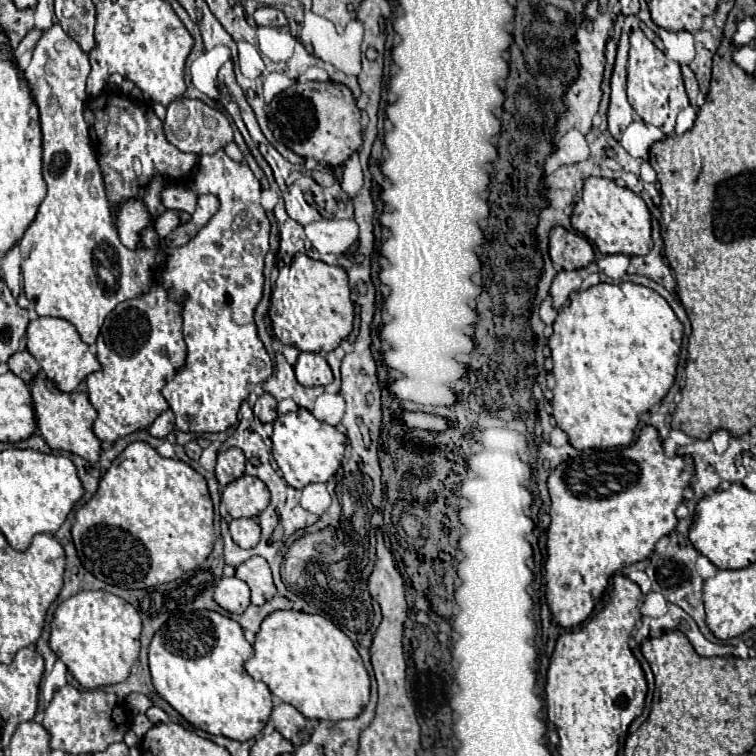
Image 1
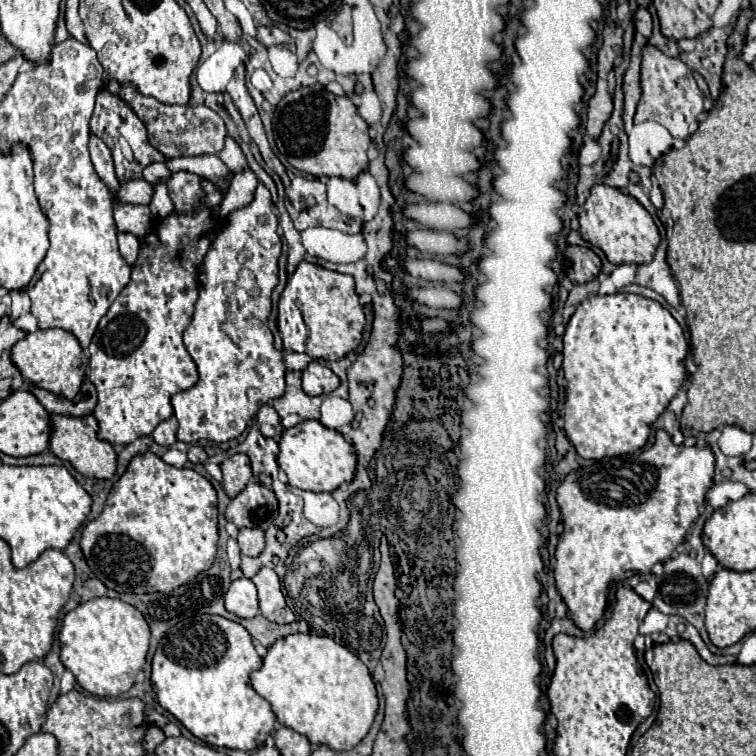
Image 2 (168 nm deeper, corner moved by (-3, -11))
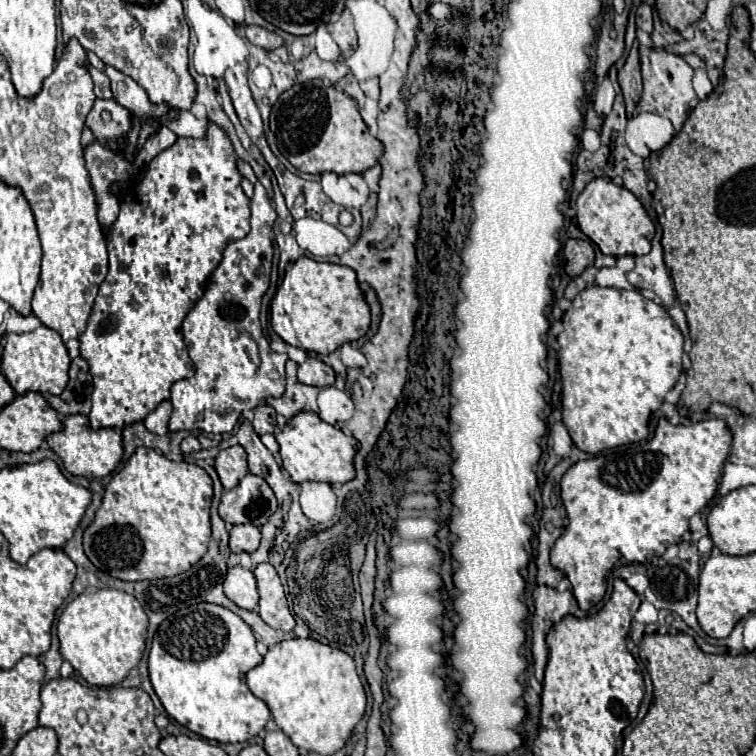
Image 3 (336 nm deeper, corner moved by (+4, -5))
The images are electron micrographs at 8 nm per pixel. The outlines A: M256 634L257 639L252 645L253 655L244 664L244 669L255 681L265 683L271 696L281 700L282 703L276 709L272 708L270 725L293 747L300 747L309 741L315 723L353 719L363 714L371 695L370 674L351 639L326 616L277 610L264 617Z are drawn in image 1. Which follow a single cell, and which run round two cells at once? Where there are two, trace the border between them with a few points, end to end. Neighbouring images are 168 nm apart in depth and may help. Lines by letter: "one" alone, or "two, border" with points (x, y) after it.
A: two, border (282, 702), (292, 704), (314, 723)

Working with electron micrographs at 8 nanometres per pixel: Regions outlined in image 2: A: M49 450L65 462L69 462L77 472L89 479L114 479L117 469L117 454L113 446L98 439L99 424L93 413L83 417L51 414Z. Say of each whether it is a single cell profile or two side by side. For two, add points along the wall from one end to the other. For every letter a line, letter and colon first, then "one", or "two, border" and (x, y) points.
A: one

